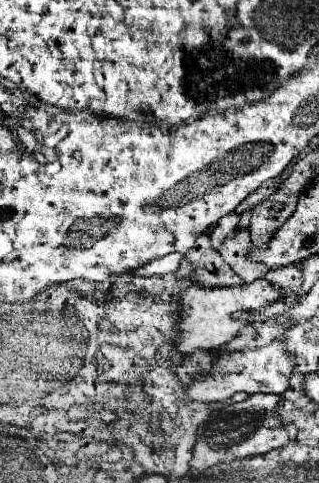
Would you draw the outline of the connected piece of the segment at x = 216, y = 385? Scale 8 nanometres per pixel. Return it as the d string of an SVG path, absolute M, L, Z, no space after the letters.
M273 341L261 349L243 349L235 353L221 353L219 359L213 359L209 351L195 351L193 355L185 357L181 365L175 367L175 375L185 385L187 397L191 401L227 401L233 393L245 391L253 393L281 393L289 387L289 375L293 371L295 359L289 353L283 353L283 343Z

